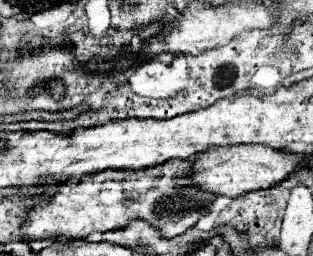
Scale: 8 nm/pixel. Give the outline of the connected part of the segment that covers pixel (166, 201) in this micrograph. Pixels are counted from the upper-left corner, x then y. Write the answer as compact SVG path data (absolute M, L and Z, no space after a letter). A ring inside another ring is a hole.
M169 160L163 166L143 168L143 170L103 170L81 178L79 182L63 184L63 192L55 194L43 204L35 206L21 228L23 234L33 240L51 240L55 236L67 238L87 238L91 232L107 232L117 228L127 228L133 220L145 220L159 230L161 238L175 238L195 226L215 194L195 190L193 186L183 186L179 178L191 172L191 160L183 164L179 160Z

